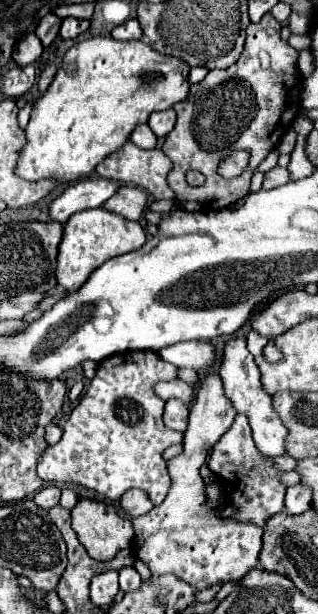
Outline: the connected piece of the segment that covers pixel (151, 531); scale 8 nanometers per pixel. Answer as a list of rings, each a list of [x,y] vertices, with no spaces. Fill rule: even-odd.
[[[218,372],[206,374],[194,394],[190,404],[190,422],[184,432],[184,452],[168,462],[168,472],[172,474],[172,490],[160,506],[154,506],[148,514],[132,520],[136,530],[136,556],[142,558],[152,574],[176,574],[196,590],[204,590],[216,582],[240,580],[254,568],[260,568],[260,548],[262,548],[262,528],[254,524],[240,524],[234,520],[224,520],[216,516],[214,510],[204,506],[204,480],[198,470],[206,462],[208,450],[218,442],[218,438],[230,428],[236,410],[228,402],[222,378]]]

